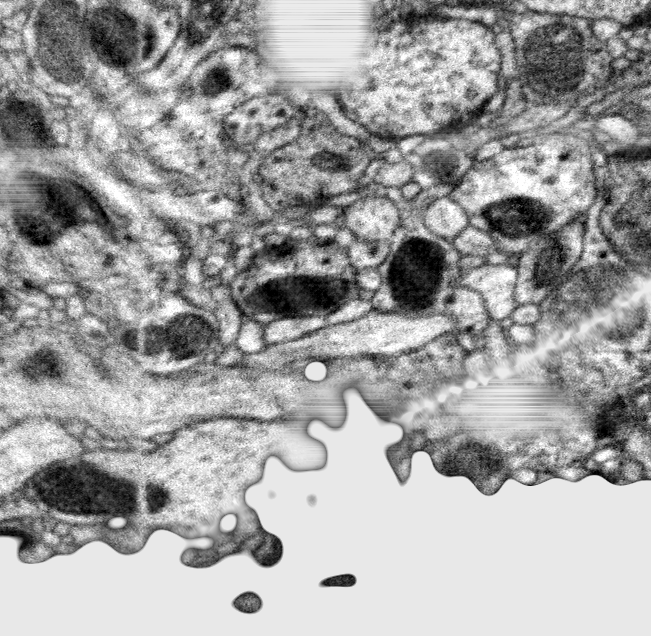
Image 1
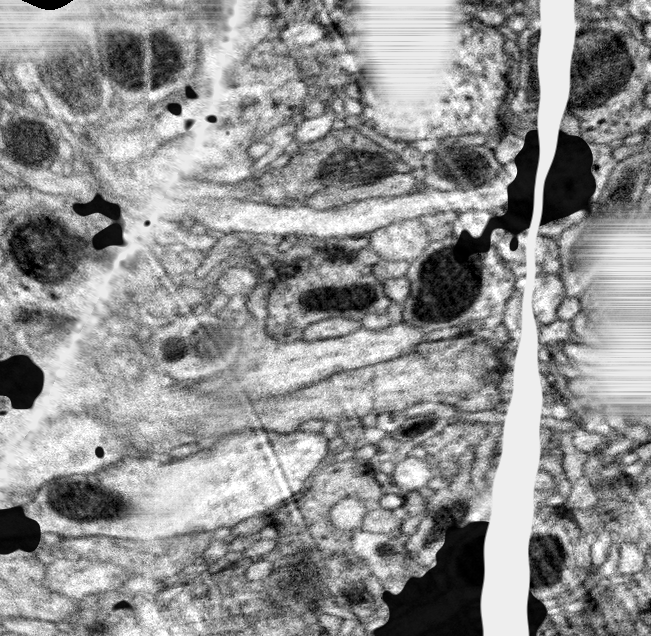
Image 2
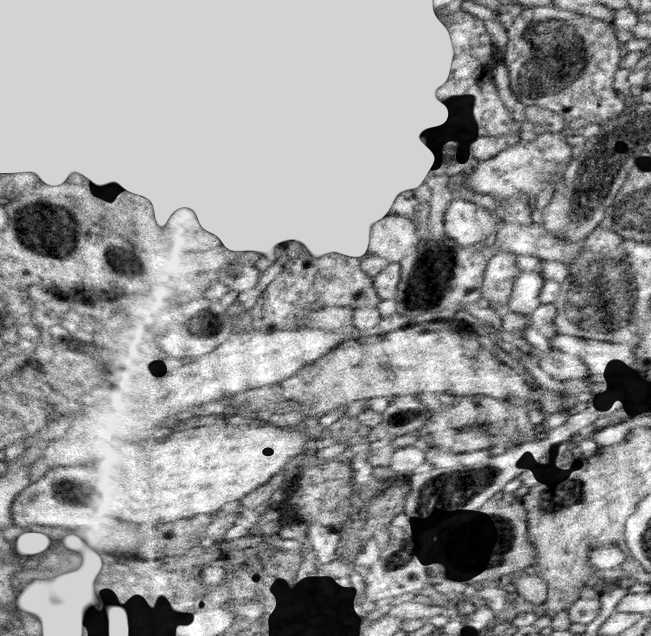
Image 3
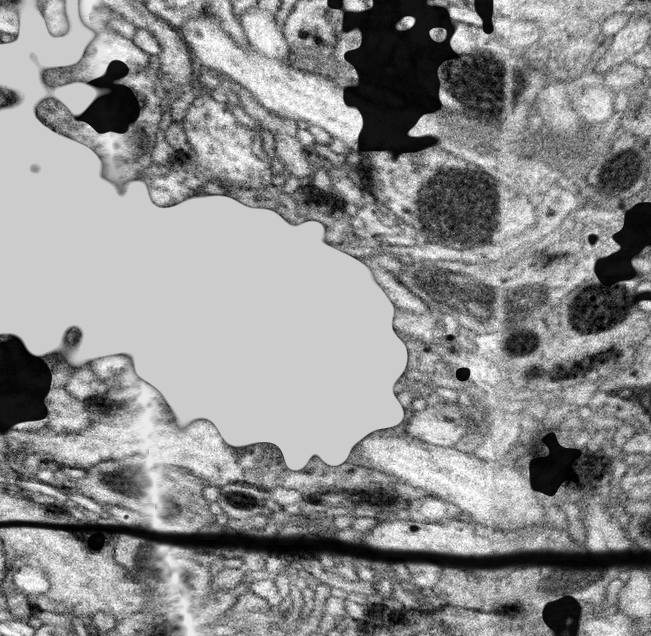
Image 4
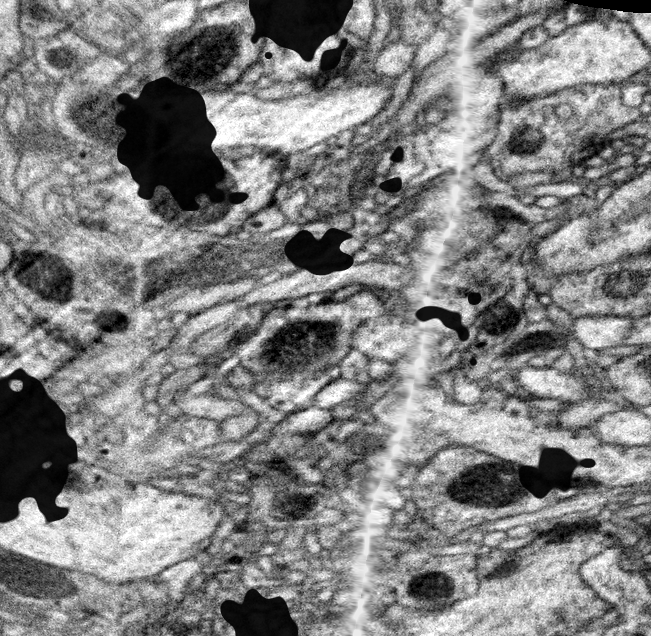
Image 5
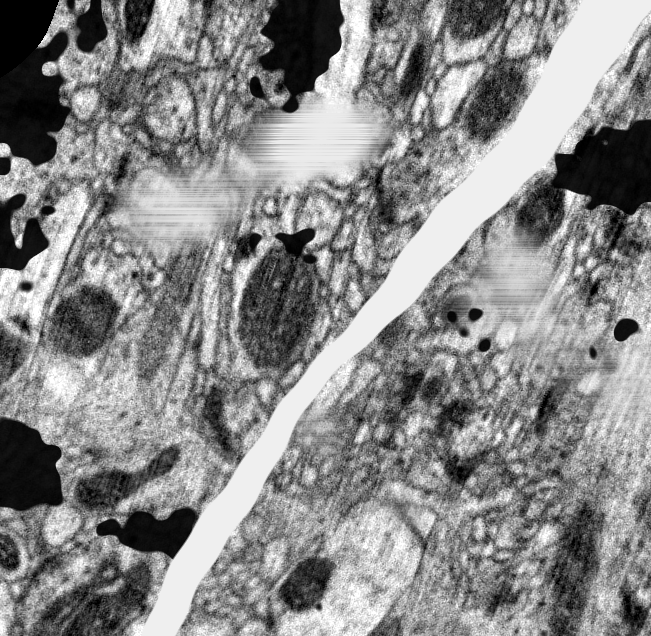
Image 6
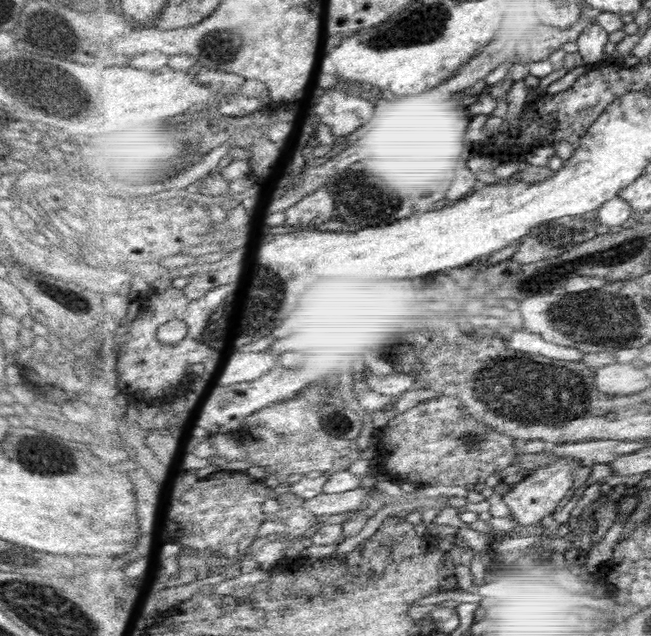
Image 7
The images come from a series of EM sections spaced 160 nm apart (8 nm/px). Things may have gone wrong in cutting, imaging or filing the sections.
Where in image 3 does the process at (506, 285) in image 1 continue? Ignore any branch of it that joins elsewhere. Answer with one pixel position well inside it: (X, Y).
(527, 298)

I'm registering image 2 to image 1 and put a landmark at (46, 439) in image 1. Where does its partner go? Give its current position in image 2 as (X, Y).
(57, 448)

